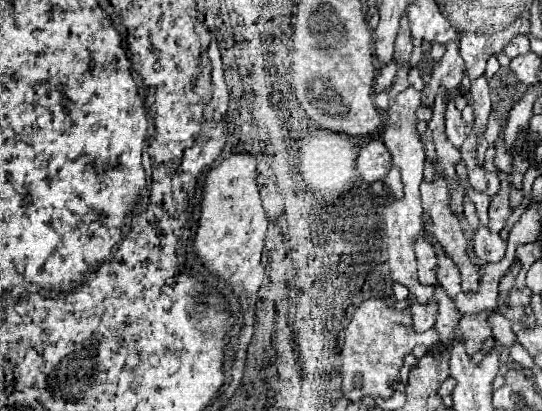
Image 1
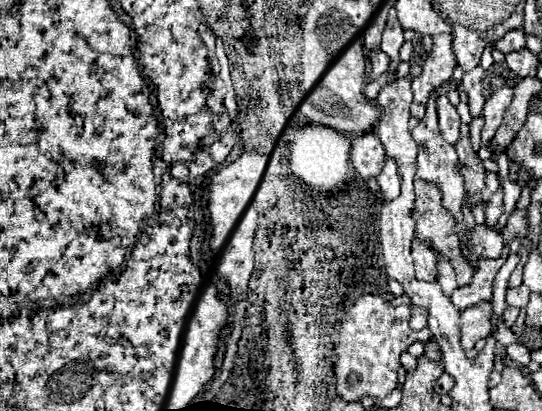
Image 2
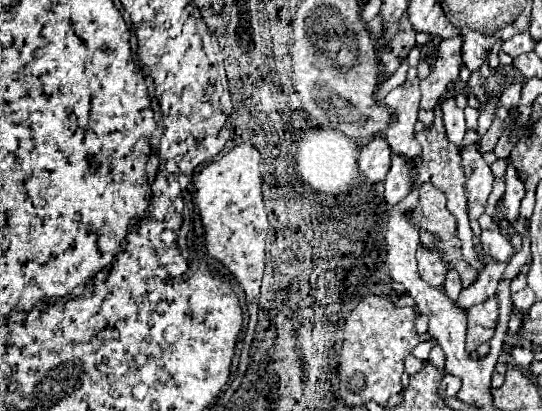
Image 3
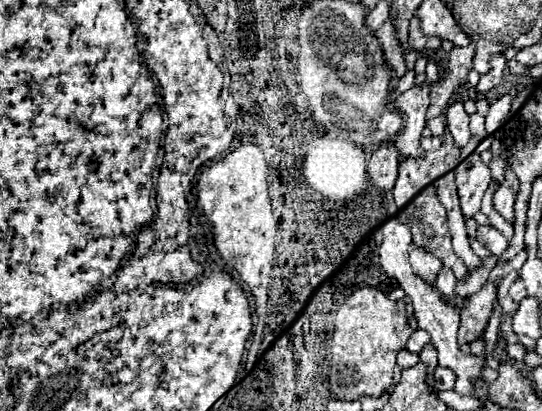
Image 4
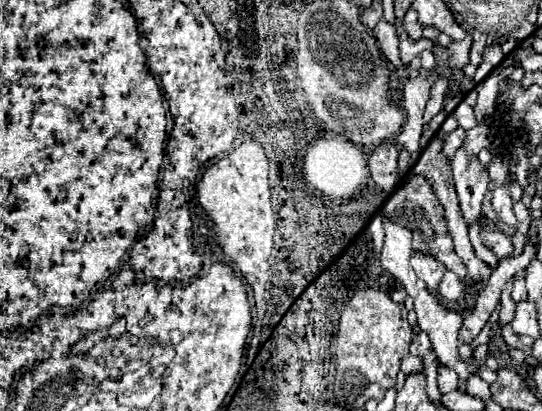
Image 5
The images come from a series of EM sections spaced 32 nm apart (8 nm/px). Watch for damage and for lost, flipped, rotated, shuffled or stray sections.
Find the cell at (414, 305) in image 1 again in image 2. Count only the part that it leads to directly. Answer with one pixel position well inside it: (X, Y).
(419, 321)

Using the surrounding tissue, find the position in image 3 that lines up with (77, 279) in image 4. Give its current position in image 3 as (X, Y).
(72, 275)

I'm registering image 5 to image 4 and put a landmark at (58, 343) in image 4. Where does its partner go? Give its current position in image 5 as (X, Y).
(59, 343)

